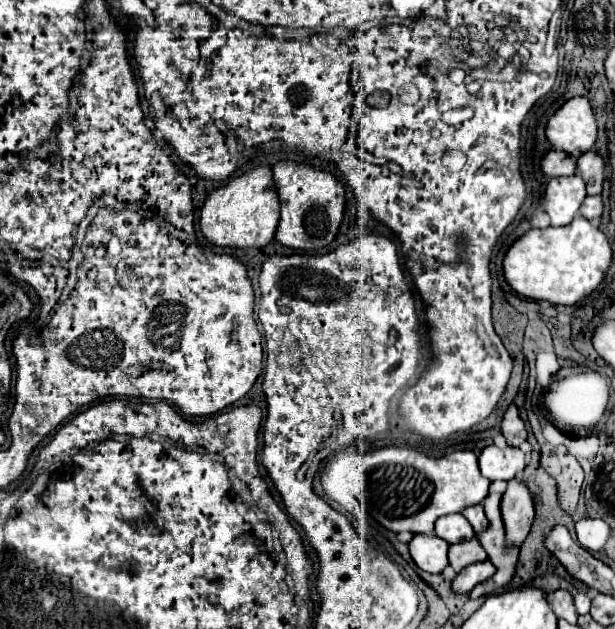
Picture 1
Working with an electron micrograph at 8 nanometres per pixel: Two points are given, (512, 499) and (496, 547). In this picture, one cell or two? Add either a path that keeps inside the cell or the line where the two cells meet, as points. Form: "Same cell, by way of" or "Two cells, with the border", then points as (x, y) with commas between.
Two cells, with the border (502, 498), (500, 510), (503, 516), (503, 523), (505, 524), (506, 538), (510, 546), (516, 546), (519, 549)

